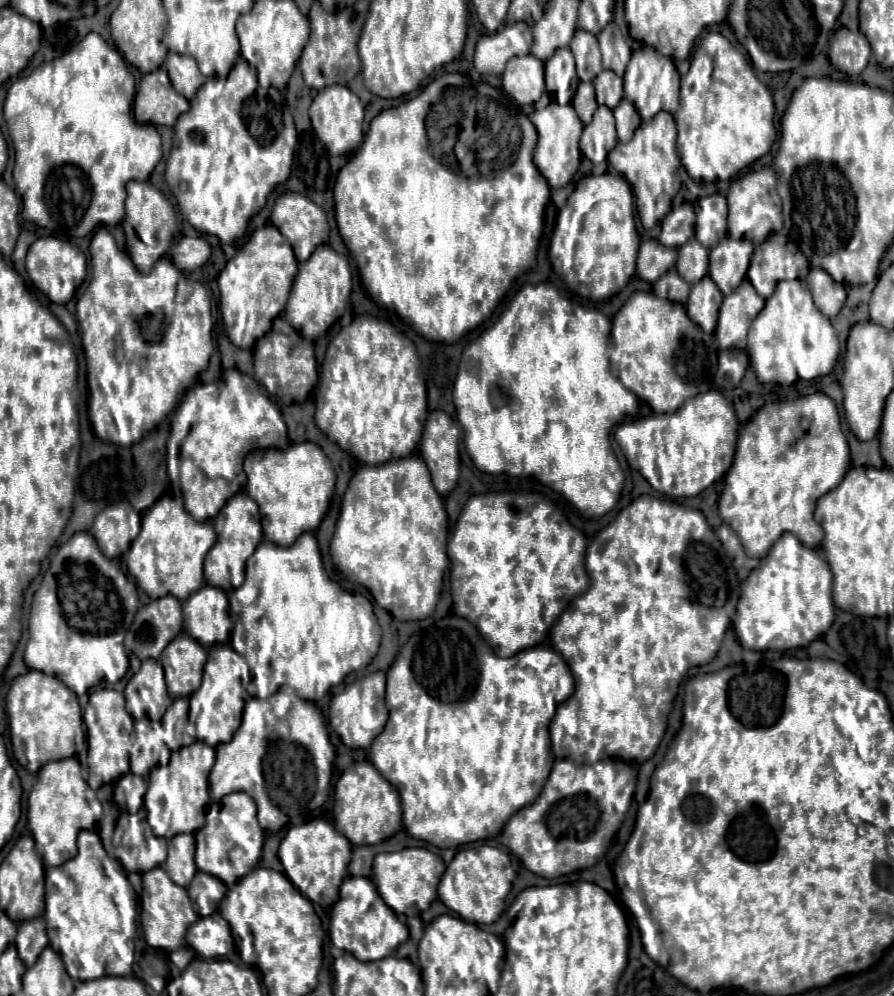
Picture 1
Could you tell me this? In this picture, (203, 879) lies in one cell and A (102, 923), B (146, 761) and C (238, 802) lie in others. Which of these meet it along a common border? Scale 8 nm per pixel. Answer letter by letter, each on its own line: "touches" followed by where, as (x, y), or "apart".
A: apart
B: apart
C: touches (214, 876)

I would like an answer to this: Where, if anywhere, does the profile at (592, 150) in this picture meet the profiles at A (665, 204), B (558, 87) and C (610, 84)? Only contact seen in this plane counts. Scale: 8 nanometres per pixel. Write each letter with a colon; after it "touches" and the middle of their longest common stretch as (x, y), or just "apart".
A: touches (609, 152)
B: apart
C: touches (606, 106)

